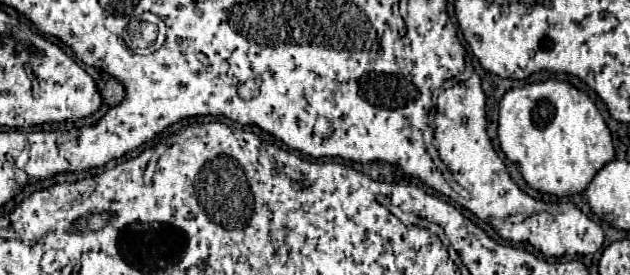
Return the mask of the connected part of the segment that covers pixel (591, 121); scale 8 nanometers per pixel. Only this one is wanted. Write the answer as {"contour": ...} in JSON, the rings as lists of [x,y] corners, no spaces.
{"contour":[[[558,79],[512,87],[500,101],[498,139],[504,155],[516,163],[526,183],[558,197],[584,191],[594,175],[614,159],[610,129],[588,93]]]}

